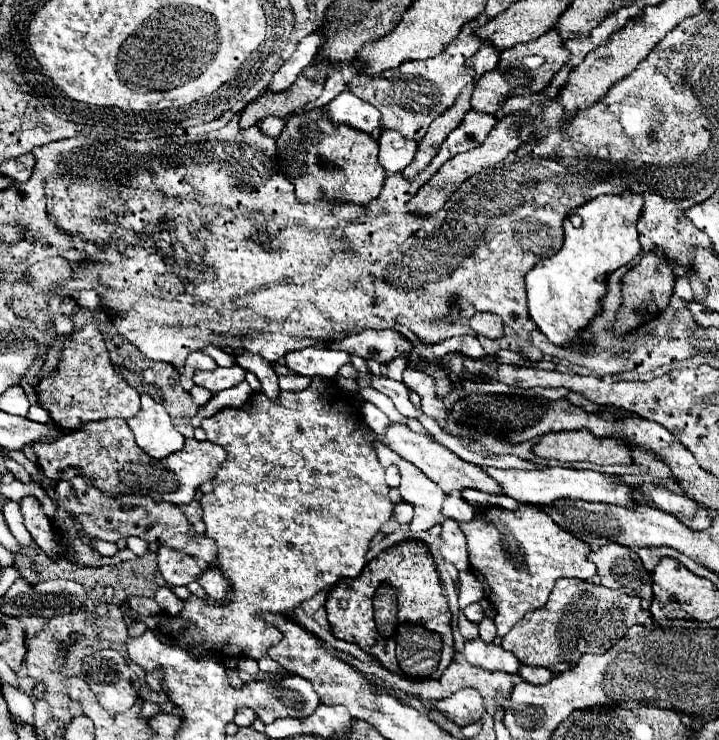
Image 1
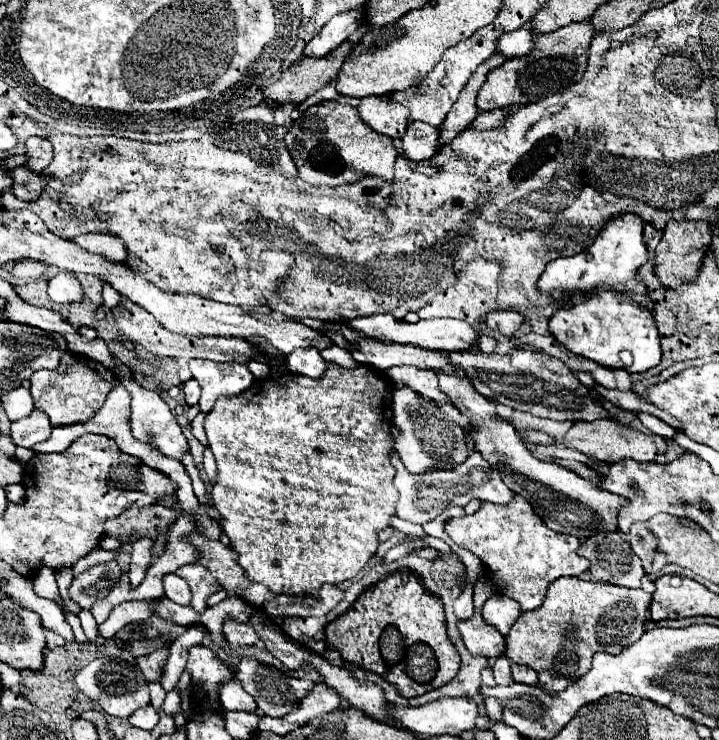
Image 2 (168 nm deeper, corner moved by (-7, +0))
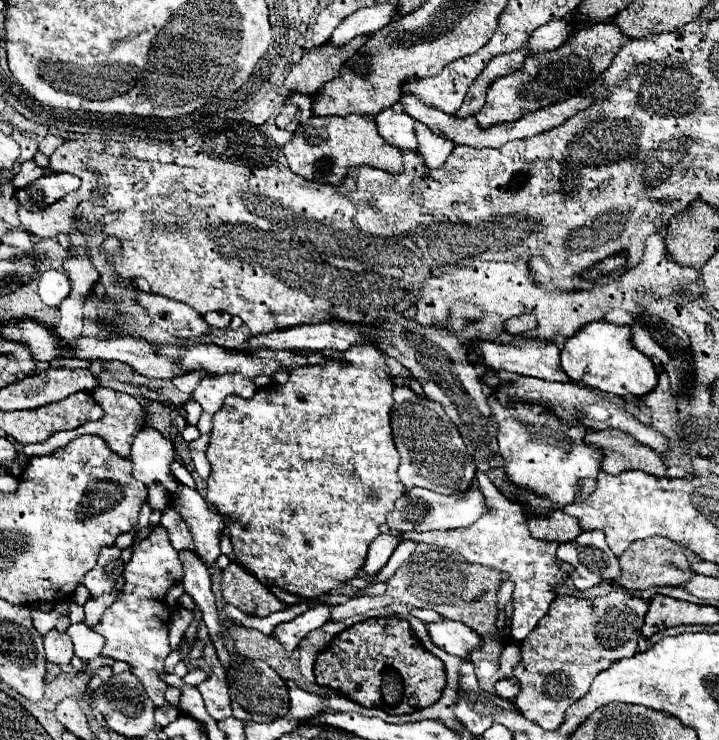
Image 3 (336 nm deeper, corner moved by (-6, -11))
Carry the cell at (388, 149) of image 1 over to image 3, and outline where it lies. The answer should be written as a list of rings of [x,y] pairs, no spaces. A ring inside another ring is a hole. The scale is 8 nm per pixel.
[[[423,123],[415,125],[415,133],[417,133],[417,141],[419,141],[419,157],[423,159],[425,167],[429,169],[437,169],[443,167],[447,155],[453,151],[453,143],[449,139],[443,139],[441,135],[431,133],[427,127],[423,127]]]

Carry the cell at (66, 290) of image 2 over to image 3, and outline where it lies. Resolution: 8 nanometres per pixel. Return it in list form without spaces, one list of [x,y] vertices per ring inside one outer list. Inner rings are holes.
[[[45,271],[39,279],[39,297],[49,307],[59,307],[71,293],[71,283],[63,271]]]

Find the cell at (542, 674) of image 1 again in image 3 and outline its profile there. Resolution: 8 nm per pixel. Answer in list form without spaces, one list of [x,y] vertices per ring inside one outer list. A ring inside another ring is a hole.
[[[505,677],[505,679],[497,681],[497,685],[495,685],[495,693],[499,693],[505,699],[515,699],[519,691],[521,691],[521,685],[515,677]]]

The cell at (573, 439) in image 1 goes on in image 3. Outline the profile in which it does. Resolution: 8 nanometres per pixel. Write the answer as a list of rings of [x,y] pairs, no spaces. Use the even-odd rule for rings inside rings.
[[[619,429],[591,431],[587,433],[585,443],[593,443],[601,451],[601,469],[605,473],[617,475],[621,471],[641,469],[657,477],[667,477],[667,467],[663,459],[651,447],[639,443]]]

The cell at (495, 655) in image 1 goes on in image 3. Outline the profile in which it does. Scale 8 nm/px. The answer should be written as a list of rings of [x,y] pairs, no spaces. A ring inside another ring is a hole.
[[[459,621],[429,623],[429,635],[431,635],[431,641],[439,645],[443,651],[463,659],[467,659],[471,651],[483,645],[483,637],[479,637],[479,633],[471,631],[467,625]]]

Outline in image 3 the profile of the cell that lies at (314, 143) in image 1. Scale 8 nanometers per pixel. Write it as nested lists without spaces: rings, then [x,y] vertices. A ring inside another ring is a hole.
[[[367,115],[309,117],[295,129],[293,139],[283,147],[283,153],[293,173],[321,185],[341,185],[351,167],[377,167],[391,175],[399,175],[403,171],[401,151],[385,143],[373,123],[373,117]]]

